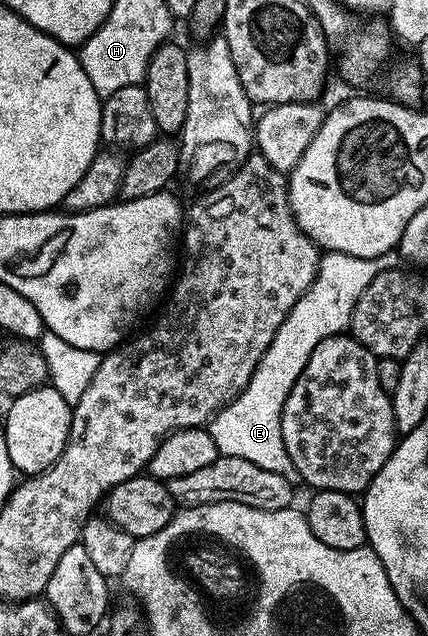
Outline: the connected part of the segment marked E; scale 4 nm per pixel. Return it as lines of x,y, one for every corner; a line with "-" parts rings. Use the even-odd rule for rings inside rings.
397,250
377,257
355,257
331,251
321,256
314,283
300,296
298,303
280,324
250,383
232,400
231,405
224,406
208,422
206,428
214,439
219,456
250,459
250,463
258,463
258,467
274,471
287,481
300,481
300,472
286,451
286,443
282,443
282,407
298,375
302,375
310,355
314,355
314,347
318,347
322,339
343,334
349,328
355,304
374,277
388,269
399,268
401,263
402,258

